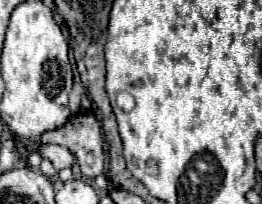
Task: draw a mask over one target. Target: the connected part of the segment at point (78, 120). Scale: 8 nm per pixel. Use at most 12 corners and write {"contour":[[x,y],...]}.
{"contour":[[79,112],[41,134],[41,144],[71,150],[87,178],[103,174],[103,132]]}

